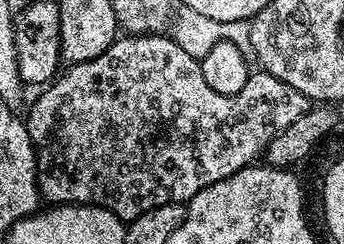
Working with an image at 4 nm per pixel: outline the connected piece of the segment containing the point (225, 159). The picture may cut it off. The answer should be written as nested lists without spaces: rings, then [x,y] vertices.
[[[148,34],[145,36],[120,35],[120,40],[108,43],[97,58],[89,58],[72,63],[71,69],[60,71],[50,84],[42,89],[43,92],[35,100],[31,113],[26,113],[25,123],[29,130],[29,138],[35,147],[35,173],[39,183],[42,199],[55,204],[95,204],[99,208],[117,214],[120,220],[130,222],[137,219],[145,210],[153,210],[157,206],[166,204],[183,204],[198,194],[205,186],[213,186],[213,182],[221,182],[243,168],[254,165],[260,159],[261,153],[267,148],[275,136],[285,131],[287,126],[293,125],[297,119],[305,115],[313,107],[312,101],[305,94],[293,90],[281,78],[273,78],[273,74],[262,70],[255,70],[248,75],[245,86],[237,90],[237,94],[217,94],[205,82],[201,74],[199,61],[195,60],[177,42],[167,34]]]

